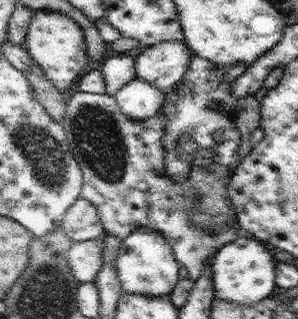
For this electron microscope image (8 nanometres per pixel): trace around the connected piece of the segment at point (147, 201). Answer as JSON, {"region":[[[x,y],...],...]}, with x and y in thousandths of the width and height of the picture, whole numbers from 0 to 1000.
{"region":[[[235,288],[225,295],[221,357],[205,376],[225,445],[275,533],[268,614],[332,655],[352,727],[413,755],[446,724],[487,712],[534,724],[574,765],[594,821],[631,846],[631,871],[654,881],[681,853],[695,812],[711,812],[742,771],[779,759],[809,702],[789,683],[742,734],[708,740],[661,721],[641,696],[641,636],[654,596],[614,596],[581,558],[554,552],[554,476],[540,458],[547,398],[560,367],[544,339],[493,376],[433,376],[399,342],[386,304],[362,295]]]}

